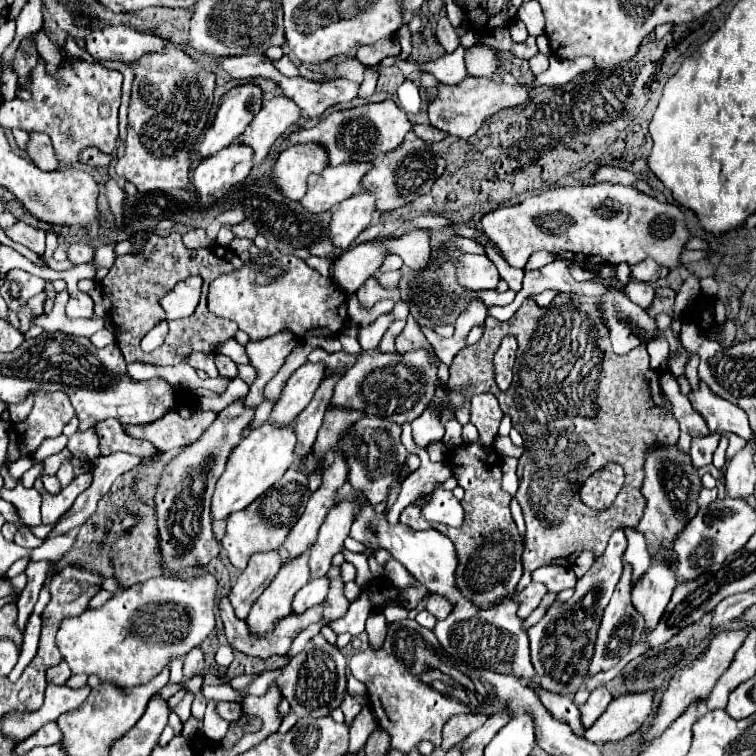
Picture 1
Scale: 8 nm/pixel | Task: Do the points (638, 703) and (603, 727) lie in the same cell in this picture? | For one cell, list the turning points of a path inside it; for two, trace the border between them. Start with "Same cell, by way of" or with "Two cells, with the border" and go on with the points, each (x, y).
Same cell, by way of (636, 704)

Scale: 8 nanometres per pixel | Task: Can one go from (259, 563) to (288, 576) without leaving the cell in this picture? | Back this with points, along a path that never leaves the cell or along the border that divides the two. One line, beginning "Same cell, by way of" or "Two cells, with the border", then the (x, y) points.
Two cells, with the border (245, 621), (252, 604), (276, 577), (281, 565)

